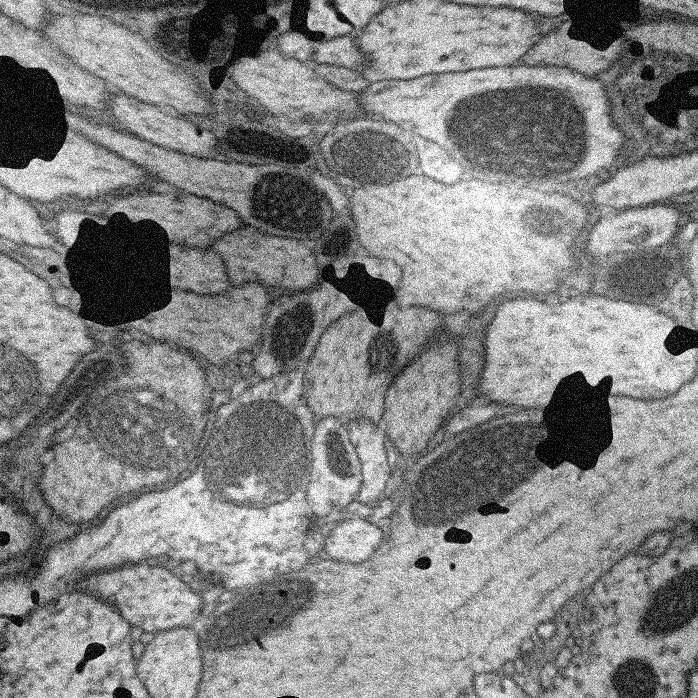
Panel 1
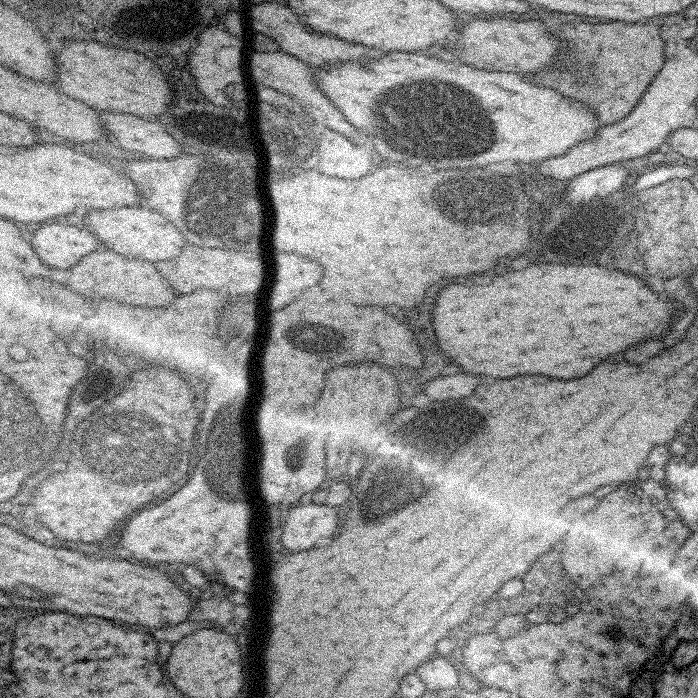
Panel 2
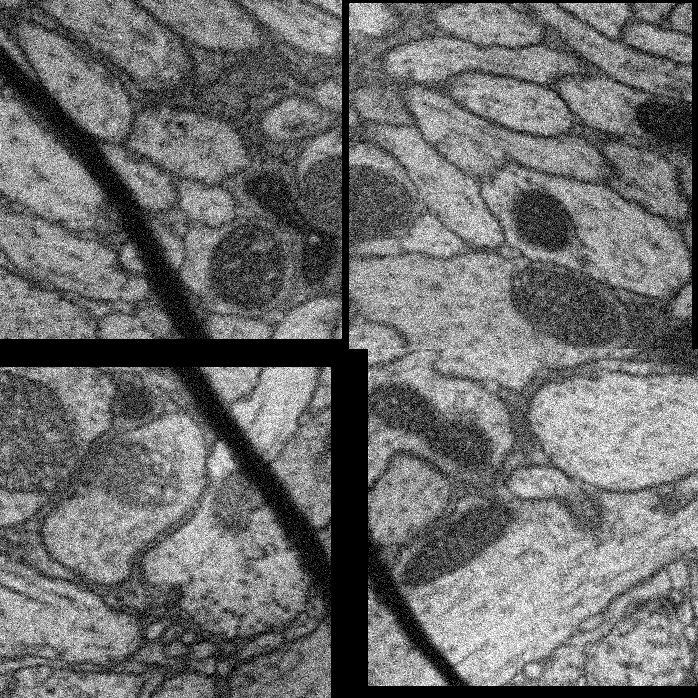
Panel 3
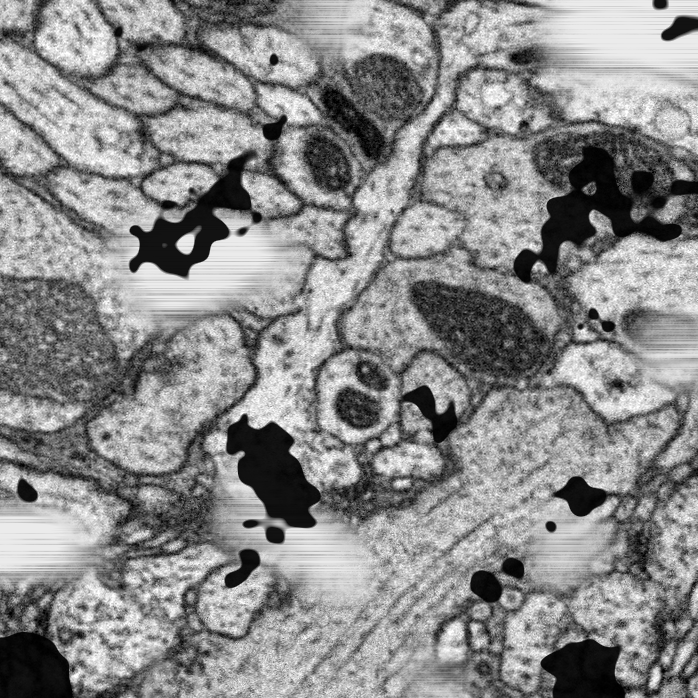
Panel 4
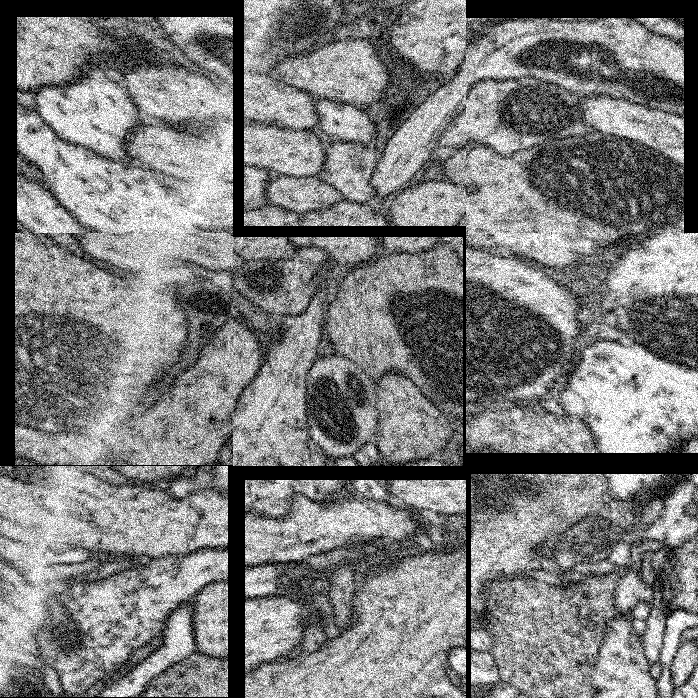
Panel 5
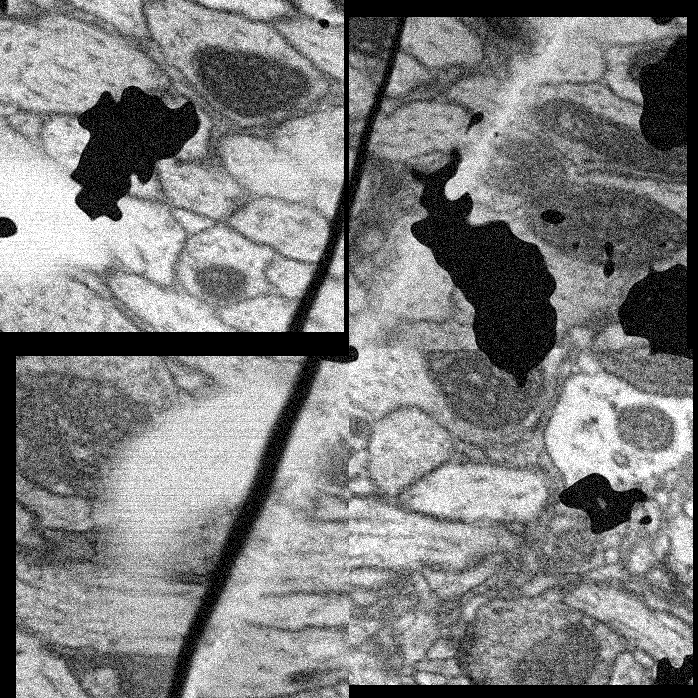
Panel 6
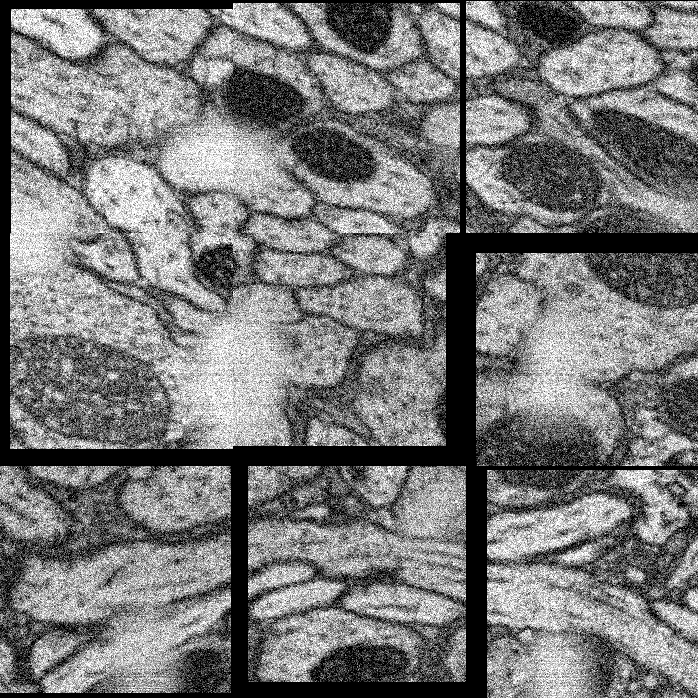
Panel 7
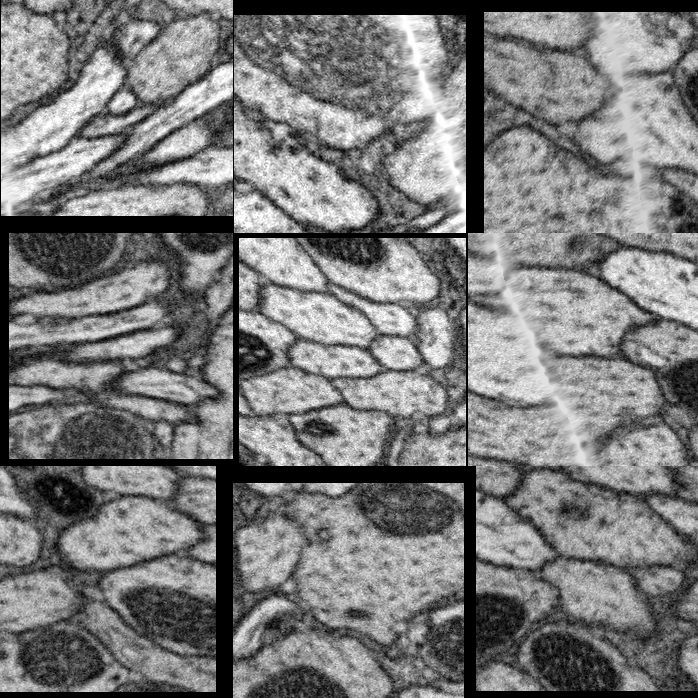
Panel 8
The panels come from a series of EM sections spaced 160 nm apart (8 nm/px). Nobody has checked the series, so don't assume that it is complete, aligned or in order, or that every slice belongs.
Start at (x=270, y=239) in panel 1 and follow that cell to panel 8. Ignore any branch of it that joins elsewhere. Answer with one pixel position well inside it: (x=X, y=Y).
(x=406, y=393)

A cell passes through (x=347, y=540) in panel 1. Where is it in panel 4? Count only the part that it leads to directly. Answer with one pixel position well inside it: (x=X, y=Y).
(x=411, y=460)

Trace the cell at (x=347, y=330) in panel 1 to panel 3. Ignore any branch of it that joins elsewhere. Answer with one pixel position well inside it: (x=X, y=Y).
(x=467, y=434)

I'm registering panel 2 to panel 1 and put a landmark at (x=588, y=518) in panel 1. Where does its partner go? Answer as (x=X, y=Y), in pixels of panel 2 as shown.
(x=520, y=481)

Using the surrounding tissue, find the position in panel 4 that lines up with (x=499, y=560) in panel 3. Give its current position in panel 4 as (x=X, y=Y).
(x=525, y=434)

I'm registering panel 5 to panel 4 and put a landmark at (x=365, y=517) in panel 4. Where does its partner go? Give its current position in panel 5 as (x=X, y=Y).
(x=370, y=543)

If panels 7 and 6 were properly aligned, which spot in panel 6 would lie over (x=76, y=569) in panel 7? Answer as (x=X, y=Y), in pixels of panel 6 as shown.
(x=118, y=603)

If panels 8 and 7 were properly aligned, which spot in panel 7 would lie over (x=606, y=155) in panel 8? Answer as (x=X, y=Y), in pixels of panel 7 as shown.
(x=134, y=288)

